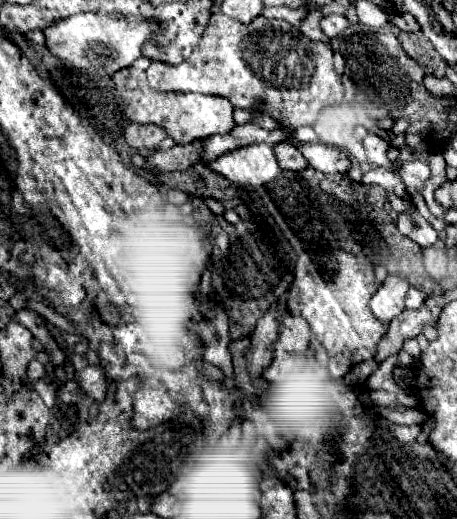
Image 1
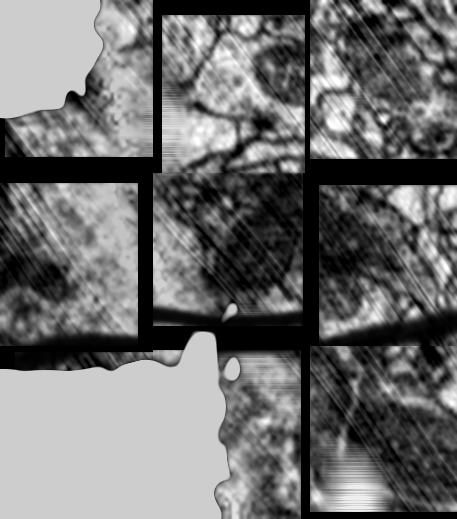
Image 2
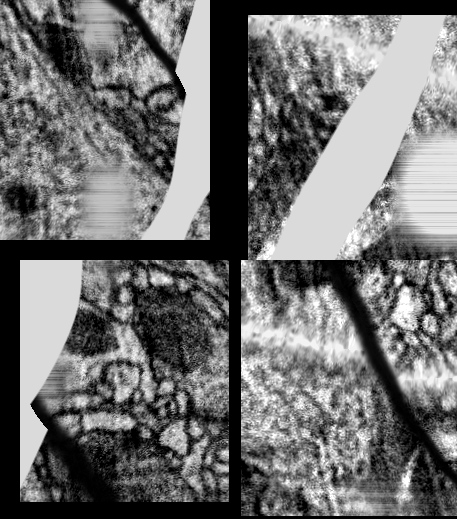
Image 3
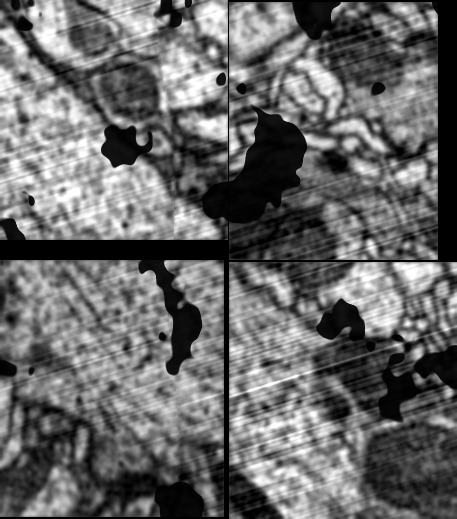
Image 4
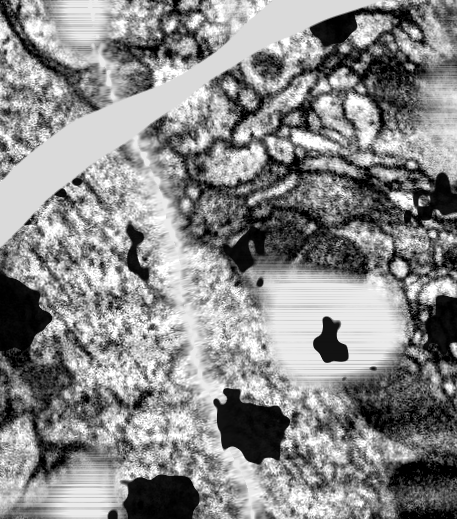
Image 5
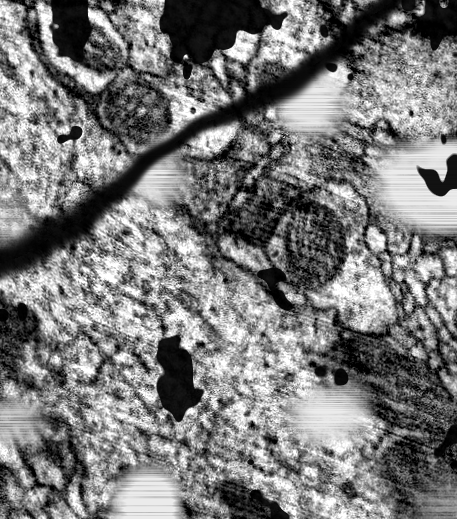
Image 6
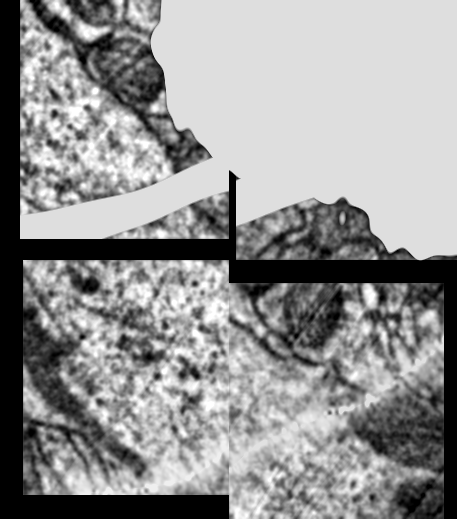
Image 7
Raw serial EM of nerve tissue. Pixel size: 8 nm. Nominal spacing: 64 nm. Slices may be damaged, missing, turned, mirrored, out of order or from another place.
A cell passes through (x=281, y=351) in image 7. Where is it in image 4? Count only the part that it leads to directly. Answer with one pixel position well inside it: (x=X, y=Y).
(x=306, y=307)

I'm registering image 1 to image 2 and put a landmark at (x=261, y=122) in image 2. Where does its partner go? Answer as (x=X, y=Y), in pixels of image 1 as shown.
(x=252, y=106)

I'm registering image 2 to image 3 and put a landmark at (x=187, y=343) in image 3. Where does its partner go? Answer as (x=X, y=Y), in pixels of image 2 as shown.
(x=398, y=75)

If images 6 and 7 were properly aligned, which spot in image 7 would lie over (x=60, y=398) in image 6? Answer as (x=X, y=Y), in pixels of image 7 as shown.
(x=90, y=406)

